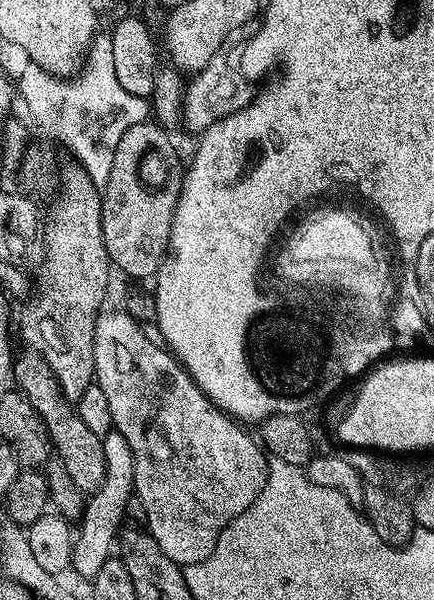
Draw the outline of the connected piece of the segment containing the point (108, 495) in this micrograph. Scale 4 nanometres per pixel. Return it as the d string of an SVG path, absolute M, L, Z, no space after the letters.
M105 457L105 479L93 492L83 506L79 522L80 531L76 533L71 566L74 573L92 581L104 562L113 554L112 545L116 543L121 527L125 522L127 501L134 495L135 459L130 460L130 475L110 475L110 459Z

